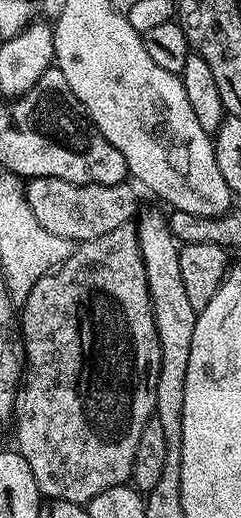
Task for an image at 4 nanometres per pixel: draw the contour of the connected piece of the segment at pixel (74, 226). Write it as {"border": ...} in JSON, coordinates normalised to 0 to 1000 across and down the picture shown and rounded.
{"border":[[[191,340],[133,342],[104,355],[104,382],[129,398],[129,413],[162,421],[162,436],[212,444],[212,452],[245,452],[245,459],[307,467],[461,452],[461,444],[494,444],[494,436],[539,431],[577,409],[564,369],[573,365],[535,351],[477,359],[299,355]]]}

